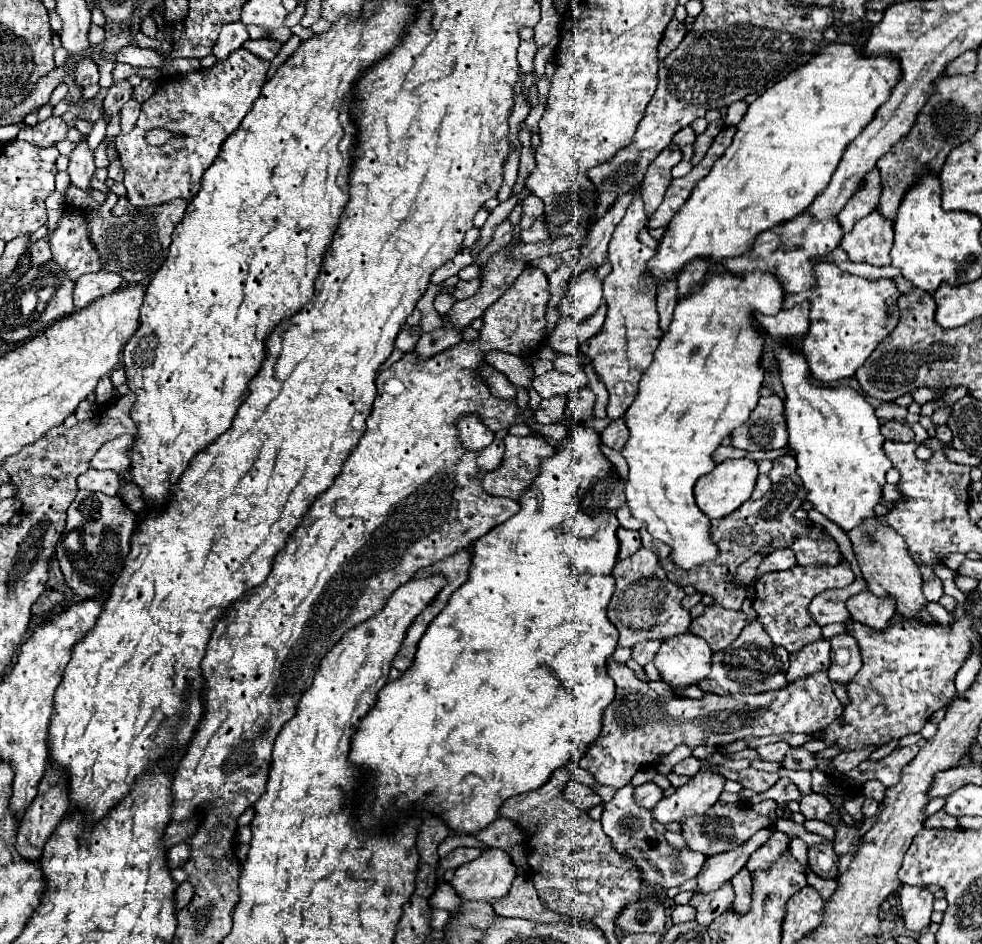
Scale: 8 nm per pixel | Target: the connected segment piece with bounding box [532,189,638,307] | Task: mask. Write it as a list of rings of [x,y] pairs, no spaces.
[[[630,189],[630,193],[620,195],[620,197],[612,203],[612,207],[604,213],[604,217],[598,219],[598,221],[592,225],[592,233],[588,235],[586,245],[584,245],[582,249],[568,249],[568,251],[564,251],[564,253],[548,255],[548,257],[534,259],[534,261],[532,261],[534,267],[542,269],[542,271],[548,275],[550,293],[552,293],[552,297],[550,297],[550,301],[548,301],[548,307],[558,307],[558,303],[560,303],[562,297],[566,295],[566,289],[570,289],[570,277],[574,277],[574,275],[580,273],[580,271],[586,271],[586,269],[598,269],[600,265],[604,265],[604,261],[606,261],[606,249],[608,249],[608,241],[610,241],[610,237],[612,237],[612,231],[614,231],[616,223],[624,217],[626,207],[630,205],[630,201],[632,201],[632,197],[634,197],[636,191],[638,191],[638,189]]]

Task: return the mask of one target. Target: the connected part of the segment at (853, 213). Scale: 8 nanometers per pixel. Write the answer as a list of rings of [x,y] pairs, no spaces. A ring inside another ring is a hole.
[[[872,169],[866,175],[866,183],[864,187],[850,199],[850,203],[846,203],[846,207],[838,213],[838,221],[844,229],[844,233],[848,233],[854,223],[862,217],[866,217],[868,213],[872,213],[878,207],[878,197],[882,195],[882,181],[880,181],[880,171]]]

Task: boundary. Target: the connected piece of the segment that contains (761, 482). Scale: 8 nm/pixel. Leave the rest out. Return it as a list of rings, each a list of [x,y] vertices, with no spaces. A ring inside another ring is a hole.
[[[760,475],[758,481],[756,481],[756,487],[754,487],[752,499],[760,499],[760,497],[764,497],[764,493],[770,489],[770,485],[772,485],[770,477],[768,477],[768,475]]]

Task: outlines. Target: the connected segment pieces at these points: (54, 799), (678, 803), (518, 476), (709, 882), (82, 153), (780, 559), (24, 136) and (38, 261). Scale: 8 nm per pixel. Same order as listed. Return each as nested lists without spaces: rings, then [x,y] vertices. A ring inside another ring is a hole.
[[[48,767],[46,775],[42,777],[42,781],[38,785],[38,795],[36,795],[34,803],[30,805],[30,809],[26,809],[26,813],[22,815],[20,825],[18,825],[16,851],[22,855],[24,861],[36,863],[40,859],[46,841],[52,837],[54,829],[62,823],[62,819],[68,815],[68,811],[70,811],[70,799],[68,799],[66,779],[58,771],[54,771],[52,767]]]
[[[700,769],[690,783],[682,785],[676,789],[674,795],[664,797],[654,809],[652,809],[652,817],[666,825],[672,821],[684,821],[686,817],[696,817],[706,813],[716,799],[722,793],[724,787],[724,777],[708,771],[708,769]]]
[[[508,435],[508,437],[504,437],[504,445],[506,445],[504,461],[498,469],[494,469],[482,477],[482,489],[490,495],[502,495],[502,497],[518,499],[518,495],[524,493],[530,487],[530,483],[534,481],[534,477],[540,473],[540,461],[554,455],[554,447],[550,447],[538,435],[528,435],[528,437]]]
[[[772,827],[770,829],[760,829],[758,833],[754,833],[754,837],[750,837],[750,841],[746,841],[746,845],[740,845],[738,849],[732,849],[730,853],[720,853],[720,855],[708,857],[702,873],[698,875],[696,891],[710,893],[710,891],[716,891],[722,883],[730,881],[746,865],[748,857],[758,847],[762,847],[772,833],[774,833]]]
[[[86,137],[84,143],[80,143],[72,155],[70,155],[70,165],[68,165],[68,175],[72,185],[76,185],[82,191],[90,189],[90,177],[94,175],[94,155],[86,147]]]
[[[778,549],[778,551],[770,553],[766,557],[766,561],[762,561],[762,565],[758,567],[758,573],[764,575],[768,571],[782,571],[782,569],[790,569],[794,565],[798,565],[794,551],[792,549]]]
[[[48,117],[46,121],[20,131],[18,139],[34,143],[36,147],[52,147],[58,141],[66,139],[66,133],[68,133],[68,125],[60,117]]]
[[[42,237],[38,243],[34,243],[32,247],[32,253],[30,253],[30,263],[32,265],[44,265],[48,259],[50,259],[50,245],[48,245],[48,239]]]

